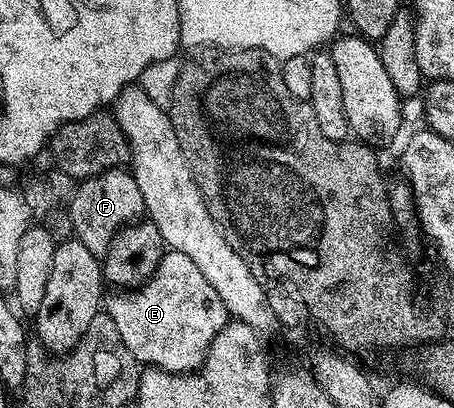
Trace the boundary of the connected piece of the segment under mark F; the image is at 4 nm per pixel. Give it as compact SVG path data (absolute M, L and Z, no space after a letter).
M125 168L104 170L101 174L84 179L78 186L81 187L74 194L72 191L67 202L72 233L96 258L104 259L113 239L145 214L143 192L139 192L139 184L135 184L132 173Z

